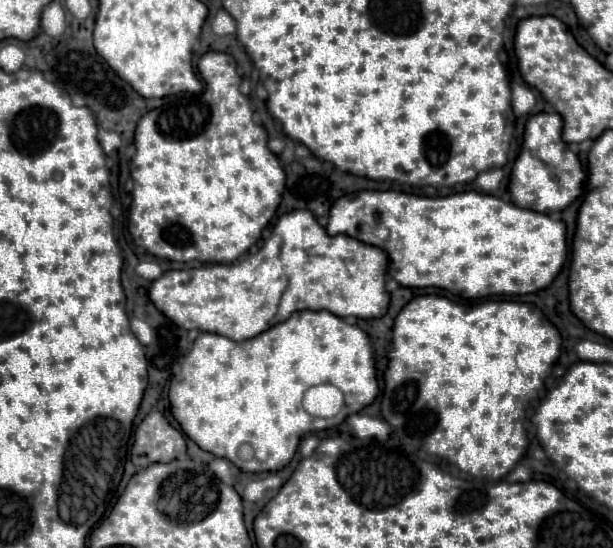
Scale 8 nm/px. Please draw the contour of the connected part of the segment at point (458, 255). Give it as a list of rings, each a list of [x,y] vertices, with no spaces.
[[[358,191],[358,195],[344,195],[334,203],[330,209],[330,221],[328,221],[328,233],[330,235],[350,235],[356,237],[368,245],[382,247],[388,257],[390,257],[390,269],[388,275],[394,277],[400,285],[404,287],[440,287],[456,295],[458,299],[482,299],[482,297],[494,297],[494,295],[526,295],[526,293],[536,293],[540,289],[546,289],[554,277],[562,271],[566,257],[568,257],[568,243],[566,243],[566,225],[564,221],[552,219],[544,213],[536,213],[530,209],[520,209],[514,203],[506,203],[500,197],[488,195],[488,193],[476,193],[476,191],[464,191],[464,193],[454,193],[448,197],[418,197],[418,195],[408,195],[408,193],[398,191]]]

